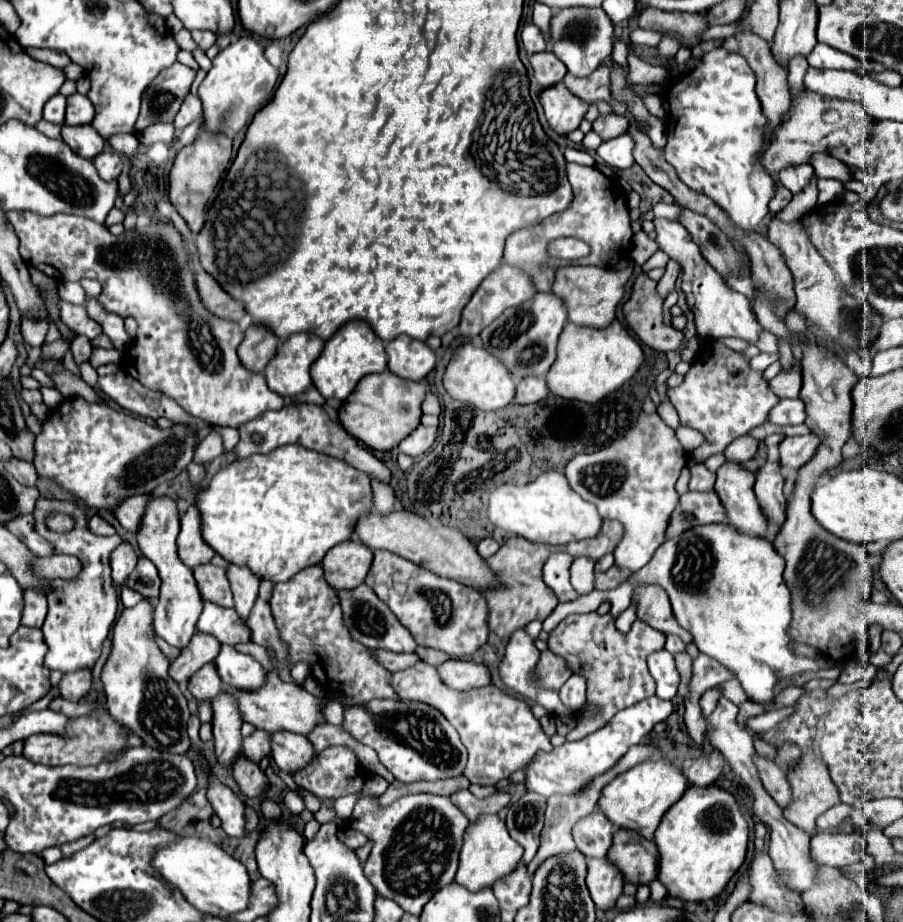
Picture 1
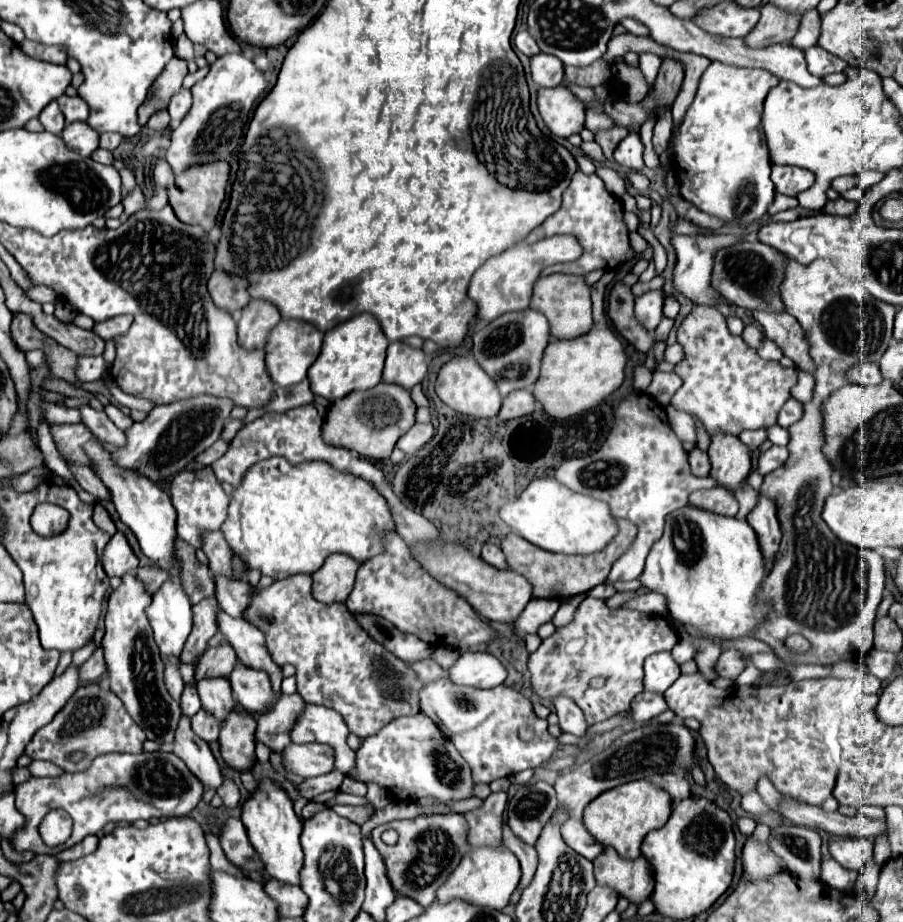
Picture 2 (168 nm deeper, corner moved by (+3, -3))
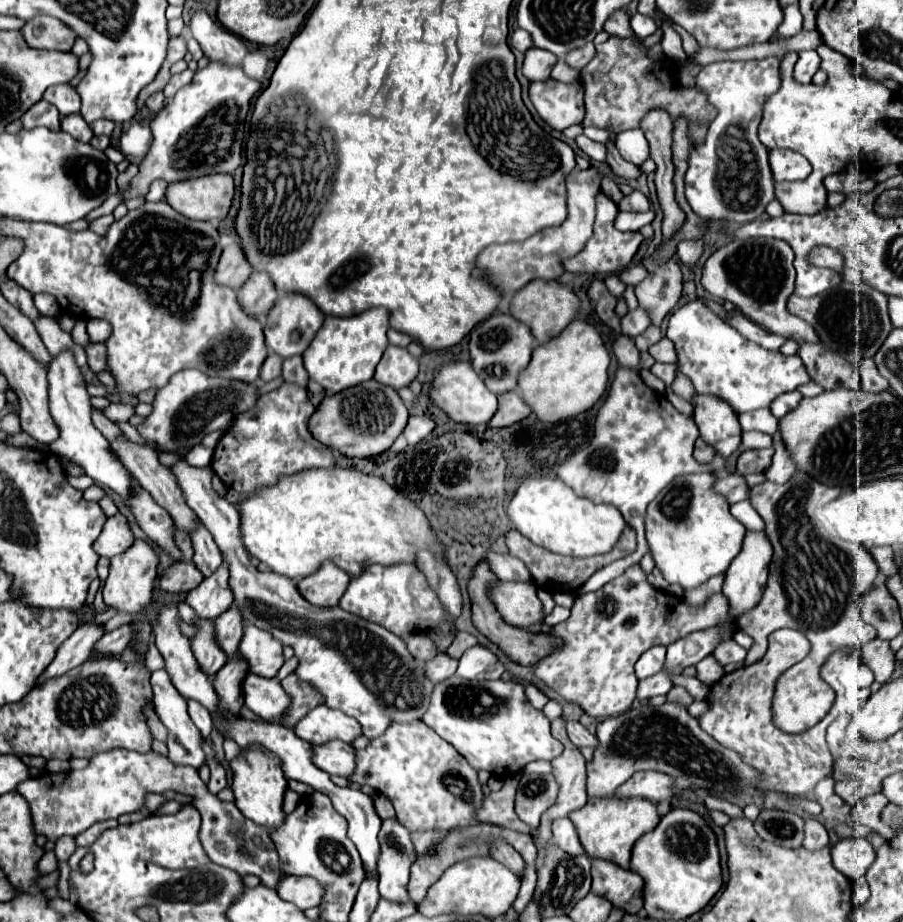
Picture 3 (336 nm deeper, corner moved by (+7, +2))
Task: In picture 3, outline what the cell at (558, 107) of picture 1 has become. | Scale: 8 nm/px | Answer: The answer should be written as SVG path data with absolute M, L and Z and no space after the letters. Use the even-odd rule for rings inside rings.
M555 79L531 83L529 99L539 117L557 131L579 125L585 117L583 87L579 87L579 83L559 83Z

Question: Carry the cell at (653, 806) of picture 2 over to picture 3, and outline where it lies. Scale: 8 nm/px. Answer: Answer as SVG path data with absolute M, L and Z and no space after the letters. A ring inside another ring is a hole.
M607 795L607 797L589 797L585 807L573 811L569 819L575 823L579 839L589 857L595 859L601 857L619 863L621 867L629 867L633 843L659 823L659 813L657 813L657 805L647 799L641 797L623 799L617 795Z

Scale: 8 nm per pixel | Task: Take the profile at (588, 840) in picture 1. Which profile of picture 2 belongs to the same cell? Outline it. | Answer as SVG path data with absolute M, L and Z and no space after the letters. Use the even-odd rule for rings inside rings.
M567 820L561 828L561 836L569 848L587 860L595 860L603 852L603 846L587 832L581 820Z

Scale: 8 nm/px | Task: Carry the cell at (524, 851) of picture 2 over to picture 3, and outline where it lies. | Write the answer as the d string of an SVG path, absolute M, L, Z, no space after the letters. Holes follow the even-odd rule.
M519 773L513 777L507 777L503 787L497 793L491 793L489 797L485 797L483 805L475 811L475 823L491 823L491 825L507 827L507 829L529 835L531 829L523 821L519 821L519 817L513 811L513 801L515 801L519 779L521 779Z

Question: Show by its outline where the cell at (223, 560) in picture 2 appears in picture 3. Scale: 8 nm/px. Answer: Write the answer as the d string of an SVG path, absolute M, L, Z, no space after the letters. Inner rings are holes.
M125 435L115 437L115 439L111 441L111 447L113 447L113 451L119 455L119 461L121 461L121 463L133 473L133 477L139 481L139 485L141 485L145 491L149 491L149 495L151 495L161 507L165 507L165 511L173 517L175 527L177 527L179 531L189 533L189 531L195 531L195 529L197 529L199 517L197 517L197 515L191 511L191 507L185 503L185 497L181 495L181 489L179 489L179 485L177 485L177 477L173 475L173 471L171 471L169 467L165 467L165 465L159 463L159 455L157 455L155 449L149 449L149 447L145 447L145 445L137 445L137 443L129 441Z

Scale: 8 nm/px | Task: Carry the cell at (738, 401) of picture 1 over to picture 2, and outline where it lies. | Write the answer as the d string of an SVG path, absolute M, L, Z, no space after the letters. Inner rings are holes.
M693 308L677 330L677 342L683 346L685 358L675 366L675 372L683 380L683 386L671 398L671 404L679 410L701 420L709 434L717 430L739 434L751 428L769 428L777 422L777 412L791 398L791 388L797 382L797 368L785 368L779 362L763 360L753 348L749 348L741 336L733 336L725 324L725 318L715 308Z

